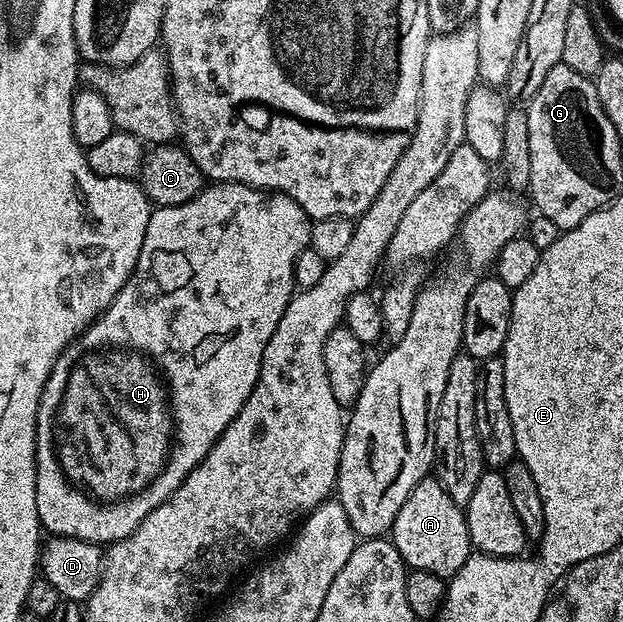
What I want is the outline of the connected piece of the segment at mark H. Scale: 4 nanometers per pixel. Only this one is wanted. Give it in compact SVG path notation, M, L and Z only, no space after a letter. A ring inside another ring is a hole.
M209 183L187 203L162 205L150 212L147 235L133 273L123 283L119 295L101 310L101 316L61 352L39 399L37 510L46 534L54 537L77 534L77 529L69 529L69 525L73 525L73 509L81 513L85 501L73 501L73 497L81 497L81 489L69 489L69 485L85 485L89 477L97 477L105 485L113 481L109 465L97 465L97 469L81 465L81 461L97 461L93 449L101 453L101 461L113 461L105 453L117 453L117 473L125 473L125 525L117 533L130 537L137 524L183 484L251 395L261 374L263 351L295 292L297 256L308 248L303 207L287 195L252 189L243 183ZM121 453L129 453L125 469L121 469ZM133 453L137 453L137 485L133 485L137 493L129 493ZM53 489L57 489L57 497L49 497ZM129 497L137 497L133 517L129 517L129 505L133 505ZM53 513L61 513L65 529L57 529Z

